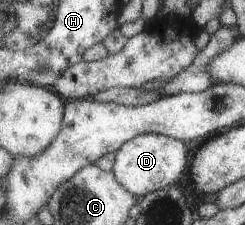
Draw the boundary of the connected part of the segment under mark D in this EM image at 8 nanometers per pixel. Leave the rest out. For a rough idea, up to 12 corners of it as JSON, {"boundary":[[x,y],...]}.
{"boundary":[[159,133],[116,152],[117,180],[136,197],[177,184],[185,141]]}

